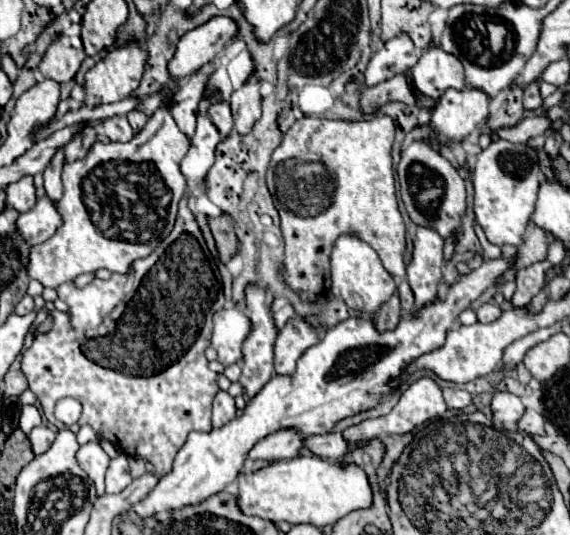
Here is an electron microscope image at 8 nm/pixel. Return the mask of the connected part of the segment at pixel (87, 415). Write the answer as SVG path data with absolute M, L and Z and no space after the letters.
M185 193L183 203L179 203L179 215L177 215L175 229L171 231L171 235L167 239L163 239L163 243L159 243L159 246L151 255L147 255L143 259L137 259L125 274L113 273L107 281L95 279L83 289L77 289L73 283L63 283L63 287L57 289L59 299L65 299L65 303L69 305L69 311L65 311L65 313L57 311L57 309L51 311L49 315L53 317L53 327L47 333L37 333L33 345L21 357L21 369L23 369L23 373L25 373L27 381L29 381L29 389L37 395L37 399L39 399L39 403L43 407L43 413L49 419L49 423L53 423L57 429L65 427L61 421L55 419L53 409L55 409L59 399L73 397L73 399L77 399L83 405L83 415L81 415L81 419L75 425L69 427L71 431L77 433L81 425L91 425L97 431L99 439L111 441L115 447L119 447L127 455L151 461L159 475L165 475L167 471L171 471L171 463L173 463L177 451L187 441L187 435L191 431L209 431L211 429L211 401L213 401L215 393L219 391L217 373L209 369L209 361L205 357L205 349L211 345L211 329L213 329L213 325L211 325L213 309L211 307L215 307L215 303L219 303L217 309L223 309L223 305L225 305L221 281L219 281L219 277L215 275L215 271L213 271L213 267L209 263L211 258L197 221L195 221L193 213L187 207L187 193Z

